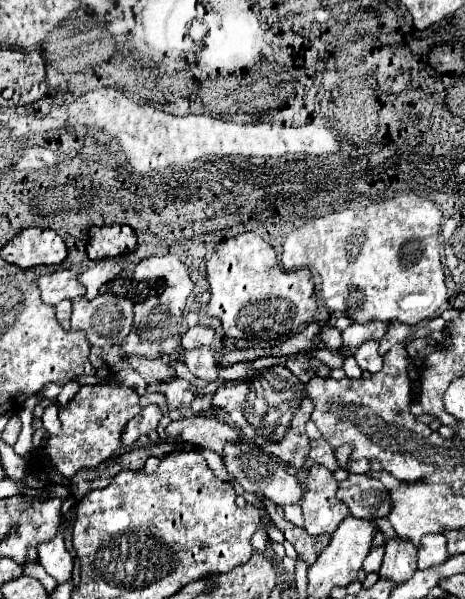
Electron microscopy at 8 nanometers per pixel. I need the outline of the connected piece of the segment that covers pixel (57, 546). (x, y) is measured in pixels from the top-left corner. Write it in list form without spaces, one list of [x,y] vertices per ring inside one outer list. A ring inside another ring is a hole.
[[[76,507],[66,513],[66,521],[60,525],[56,537],[48,543],[38,545],[38,559],[40,565],[46,569],[48,575],[52,575],[58,583],[70,581],[72,569],[74,569],[74,555],[66,549],[66,527],[72,525],[76,519]]]

